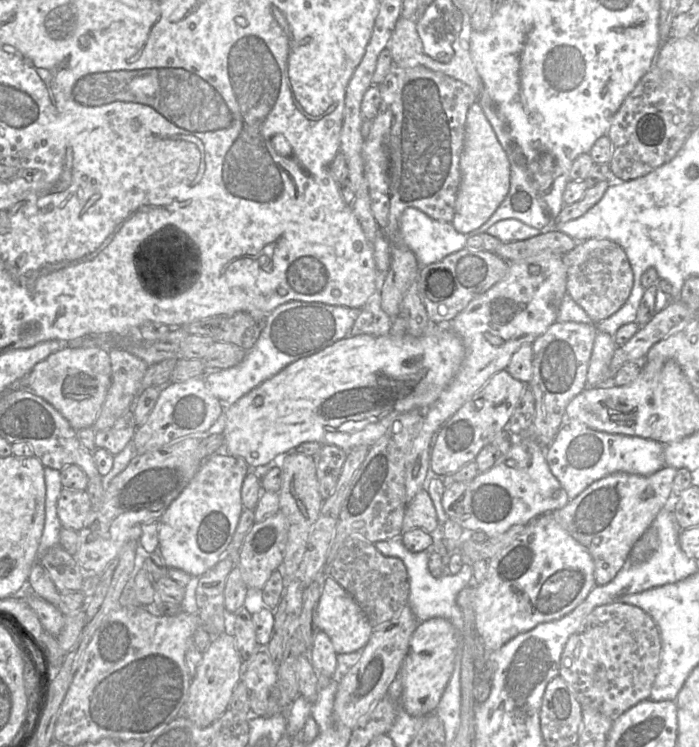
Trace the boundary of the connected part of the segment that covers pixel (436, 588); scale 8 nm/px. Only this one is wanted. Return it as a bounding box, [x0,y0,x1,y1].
[374,535,473,655]

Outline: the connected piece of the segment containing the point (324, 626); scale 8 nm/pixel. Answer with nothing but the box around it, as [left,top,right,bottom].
[317,575,374,654]

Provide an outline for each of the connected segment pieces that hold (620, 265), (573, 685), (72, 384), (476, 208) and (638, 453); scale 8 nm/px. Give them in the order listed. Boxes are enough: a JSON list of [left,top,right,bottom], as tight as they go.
[[562,239,633,324],[559,602,661,720],[16,346,112,430],[451,102,510,234],[545,420,664,500]]

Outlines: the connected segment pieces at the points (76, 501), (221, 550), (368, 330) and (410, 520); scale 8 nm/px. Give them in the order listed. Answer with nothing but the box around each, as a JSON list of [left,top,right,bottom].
[[57,488,91,531],[159,453,248,577],[347,290,393,336],[402,489,438,533]]

